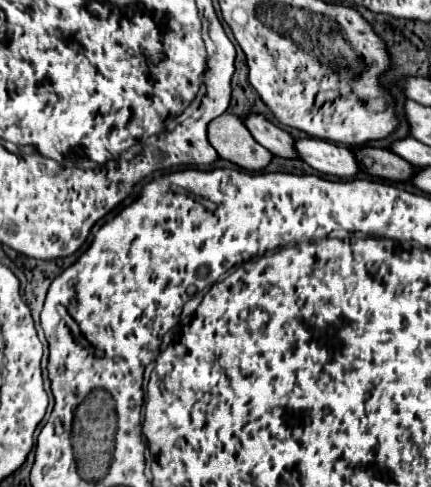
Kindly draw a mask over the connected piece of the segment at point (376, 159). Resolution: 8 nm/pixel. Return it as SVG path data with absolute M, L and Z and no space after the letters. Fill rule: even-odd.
M371 146L353 148L353 156L363 172L367 172L369 176L383 178L383 180L405 182L415 172L411 164L407 164L397 154L385 148L371 148Z

